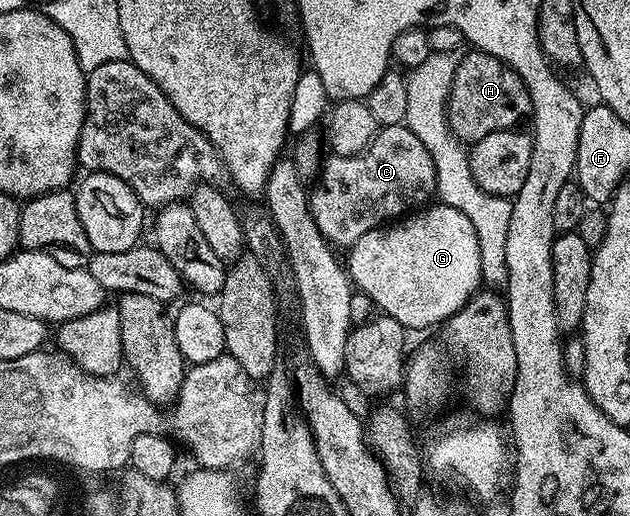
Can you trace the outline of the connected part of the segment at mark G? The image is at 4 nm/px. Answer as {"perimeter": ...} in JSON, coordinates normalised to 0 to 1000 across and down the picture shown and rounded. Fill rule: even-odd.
{"perimeter":[[[686,393],[640,424],[630,424],[600,444],[581,448],[568,471],[551,484],[549,523],[563,558],[571,560],[598,591],[602,605],[624,614],[643,640],[673,638],[695,622],[710,624],[763,558],[759,455],[746,440],[746,424],[721,401]]]}

